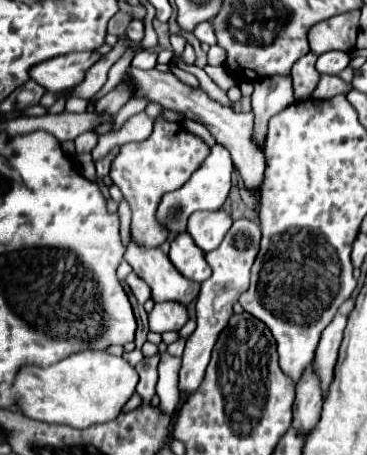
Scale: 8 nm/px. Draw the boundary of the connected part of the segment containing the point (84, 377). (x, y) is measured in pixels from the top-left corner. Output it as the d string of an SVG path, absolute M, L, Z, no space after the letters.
M83 351L75 353L55 365L49 365L45 369L41 367L23 367L17 373L17 393L19 393L19 407L23 415L35 421L43 423L57 423L57 425L69 425L75 429L87 429L97 423L107 423L117 419L123 405L131 399L137 387L137 371L123 359L113 357L107 351Z

